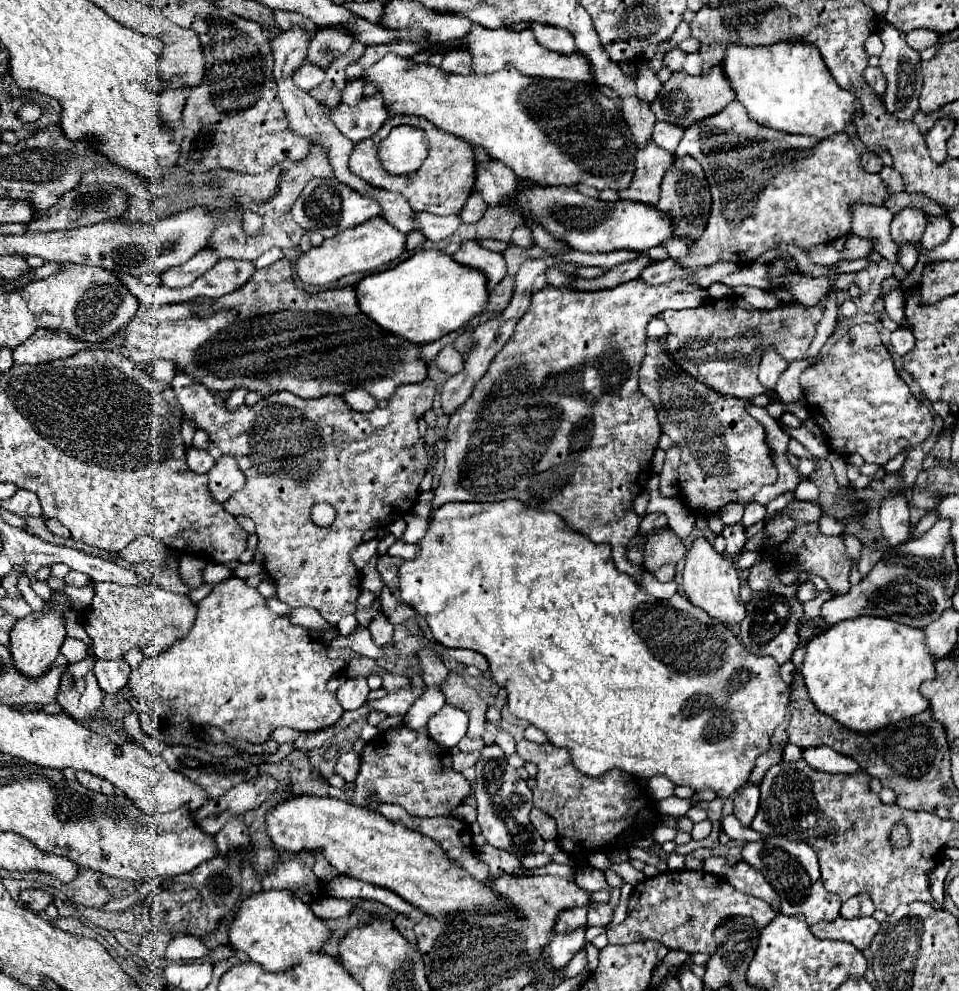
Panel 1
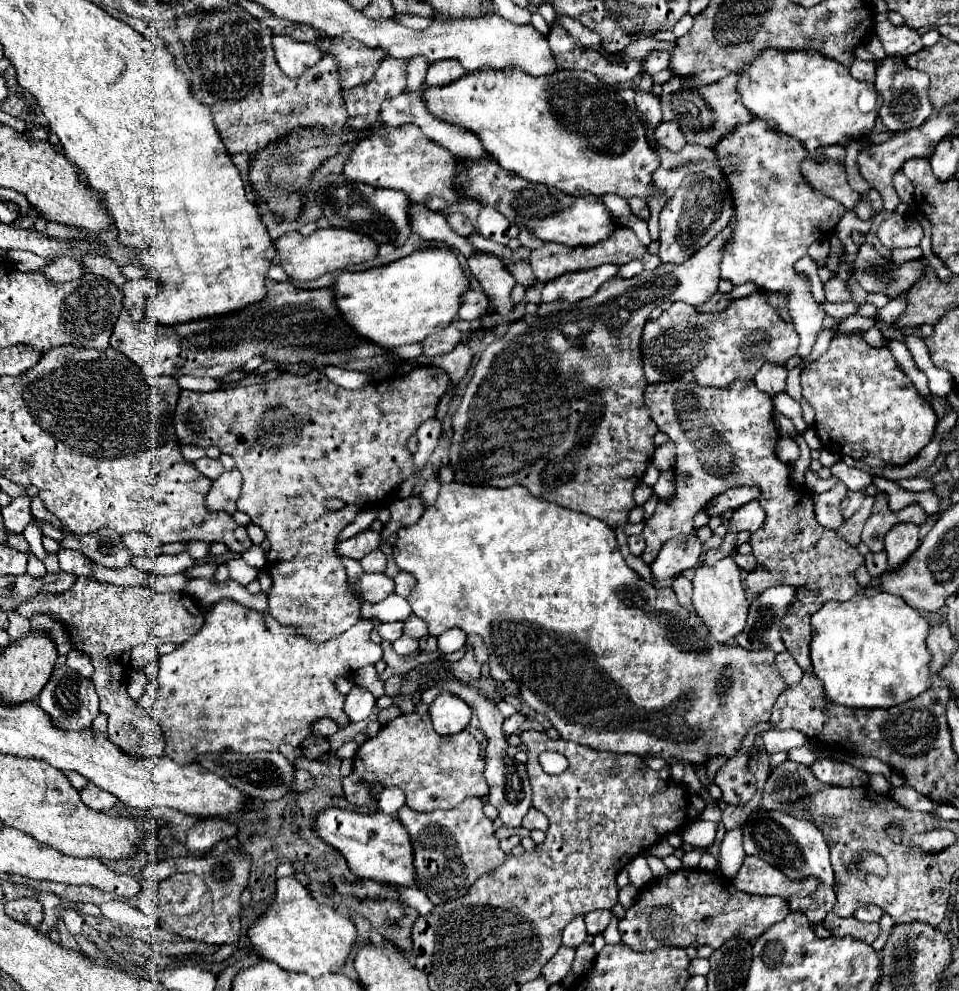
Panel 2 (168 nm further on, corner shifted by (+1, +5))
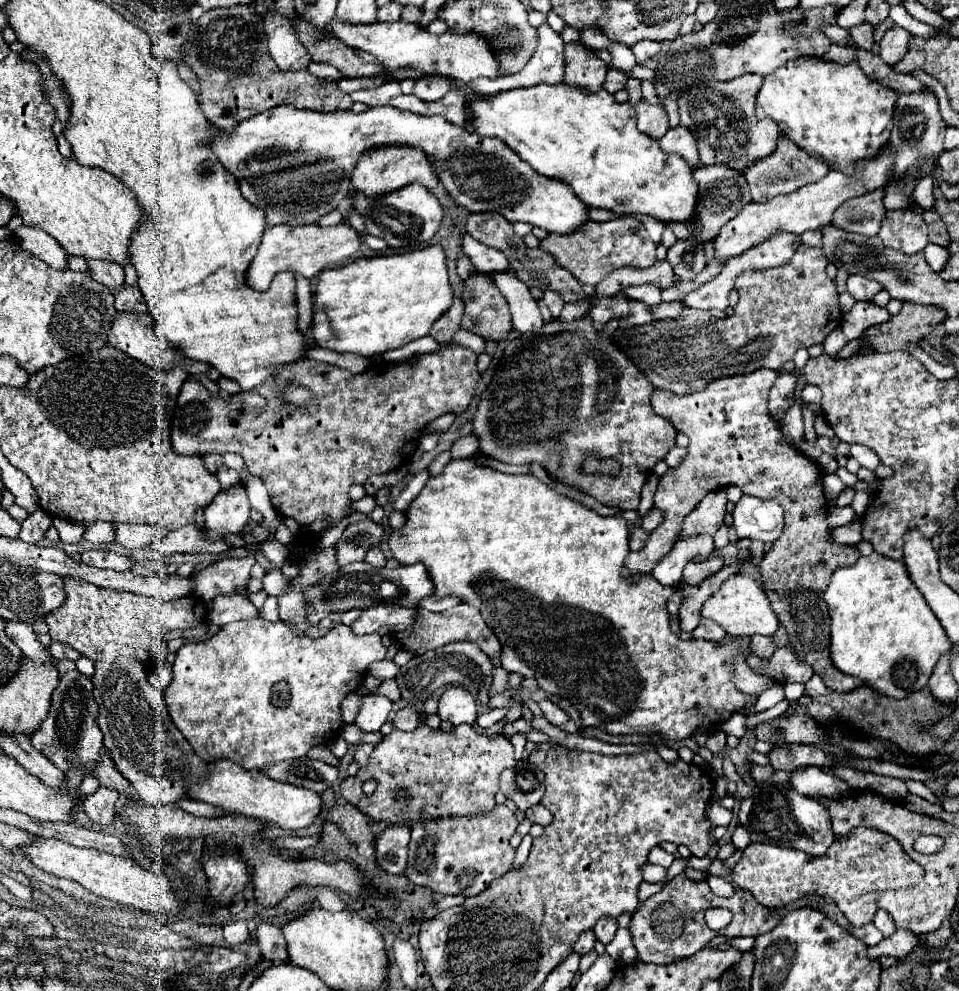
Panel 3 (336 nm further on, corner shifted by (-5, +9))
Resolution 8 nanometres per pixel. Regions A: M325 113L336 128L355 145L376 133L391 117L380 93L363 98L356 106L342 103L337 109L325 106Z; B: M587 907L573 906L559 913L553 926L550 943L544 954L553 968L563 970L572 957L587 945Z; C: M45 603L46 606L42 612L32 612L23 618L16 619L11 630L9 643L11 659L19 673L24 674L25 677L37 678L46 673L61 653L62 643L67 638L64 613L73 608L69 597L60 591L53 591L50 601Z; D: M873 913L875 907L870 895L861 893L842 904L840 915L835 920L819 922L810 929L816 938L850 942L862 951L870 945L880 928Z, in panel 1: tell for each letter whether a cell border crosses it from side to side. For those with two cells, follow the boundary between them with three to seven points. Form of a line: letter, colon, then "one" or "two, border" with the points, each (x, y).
A: one
B: two, border (586, 927), (569, 929), (566, 932), (552, 935)
C: one
D: two, border (839, 916), (841, 915), (844, 918), (872, 916)

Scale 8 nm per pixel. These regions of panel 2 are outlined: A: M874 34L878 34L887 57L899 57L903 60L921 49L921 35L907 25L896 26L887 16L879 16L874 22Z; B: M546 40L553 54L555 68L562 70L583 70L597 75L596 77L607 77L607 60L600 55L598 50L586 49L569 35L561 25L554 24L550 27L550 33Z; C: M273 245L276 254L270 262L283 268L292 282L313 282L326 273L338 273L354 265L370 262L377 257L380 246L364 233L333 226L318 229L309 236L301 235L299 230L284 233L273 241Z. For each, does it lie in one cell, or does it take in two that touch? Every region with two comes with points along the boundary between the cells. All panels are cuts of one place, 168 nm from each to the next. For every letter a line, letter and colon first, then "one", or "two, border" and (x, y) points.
A: one
B: one
C: one

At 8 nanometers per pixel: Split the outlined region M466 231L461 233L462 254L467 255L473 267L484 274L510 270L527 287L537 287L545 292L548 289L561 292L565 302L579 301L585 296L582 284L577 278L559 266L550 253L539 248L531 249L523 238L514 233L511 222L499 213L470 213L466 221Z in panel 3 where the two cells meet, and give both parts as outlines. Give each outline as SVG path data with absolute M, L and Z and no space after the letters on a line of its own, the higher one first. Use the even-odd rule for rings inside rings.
M470 213L466 221L466 232L483 245L500 249L508 258L510 271L515 273L527 287L537 287L545 292L548 289L561 292L565 302L579 301L585 296L582 292L582 284L577 278L559 266L550 253L539 248L531 249L525 245L523 238L514 233L511 222L499 213Z
M462 232L460 246L462 254L467 255L473 267L484 274L510 270L510 263L503 251L483 245L471 237L470 233Z

